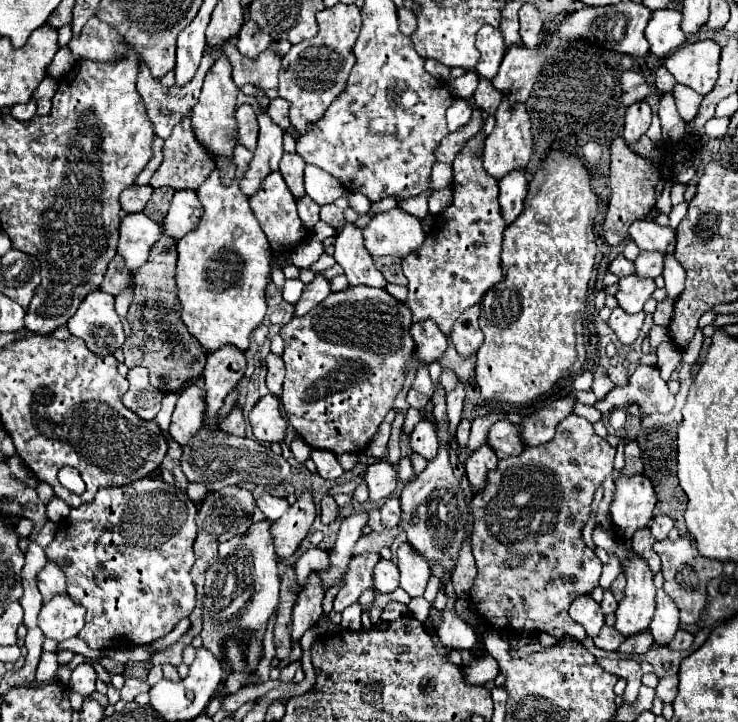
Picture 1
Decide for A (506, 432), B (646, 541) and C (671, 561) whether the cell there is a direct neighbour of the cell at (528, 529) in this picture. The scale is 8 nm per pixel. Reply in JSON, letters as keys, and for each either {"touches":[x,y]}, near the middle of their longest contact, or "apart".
{"A":{"touches":[513,455]},"B":"apart","C":"apart"}

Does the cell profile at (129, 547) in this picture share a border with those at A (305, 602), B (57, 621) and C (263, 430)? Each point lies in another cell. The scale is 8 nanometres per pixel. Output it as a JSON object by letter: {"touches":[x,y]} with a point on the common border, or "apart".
{"A":"apart","B":{"touches":[83,607]},"C":"apart"}

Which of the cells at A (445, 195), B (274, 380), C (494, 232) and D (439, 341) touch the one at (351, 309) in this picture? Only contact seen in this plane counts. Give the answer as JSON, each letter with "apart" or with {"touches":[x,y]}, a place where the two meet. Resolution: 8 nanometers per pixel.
{"A":"apart","B":{"touches":[284,374]},"C":{"touches":[410,310]},"D":{"touches":[412,337]}}

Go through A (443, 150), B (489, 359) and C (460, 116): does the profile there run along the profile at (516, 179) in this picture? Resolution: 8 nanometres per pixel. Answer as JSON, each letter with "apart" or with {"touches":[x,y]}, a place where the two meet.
{"A":"apart","B":{"touches":[523,204]},"C":"apart"}

